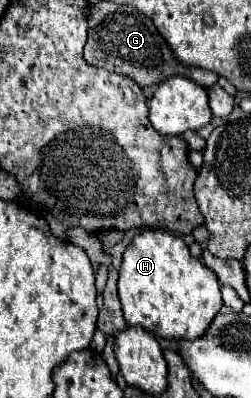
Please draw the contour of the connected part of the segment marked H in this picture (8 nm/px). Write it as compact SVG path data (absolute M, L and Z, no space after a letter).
M144 229L124 251L118 293L128 325L140 325L164 339L202 337L222 307L218 277L202 259L190 255L188 245L170 231Z

